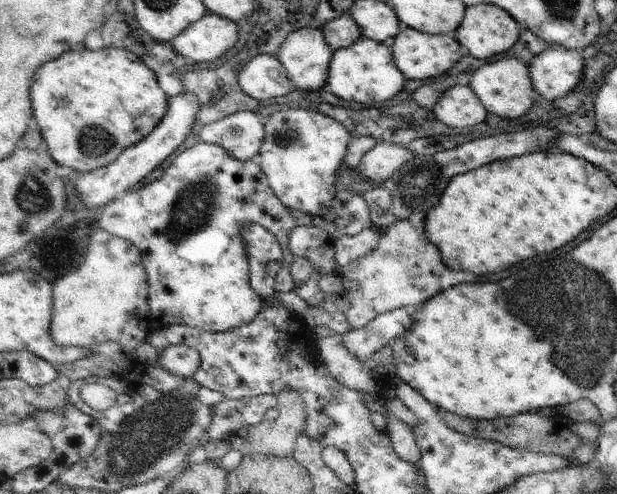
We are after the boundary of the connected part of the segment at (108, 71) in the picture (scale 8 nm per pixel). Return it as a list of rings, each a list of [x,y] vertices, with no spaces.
[[[82,46],[82,48],[74,50],[74,52],[62,54],[58,60],[52,60],[52,62],[44,64],[34,74],[34,84],[32,84],[32,90],[30,90],[30,98],[32,98],[32,112],[34,112],[34,118],[36,118],[36,126],[38,126],[42,138],[46,141],[47,150],[51,157],[58,165],[73,168],[76,174],[89,173],[114,162],[122,151],[146,138],[160,124],[167,111],[167,99],[164,91],[160,89],[157,83],[157,74],[154,74],[154,71],[150,70],[150,67],[146,66],[146,63],[137,54],[126,49],[119,49],[118,47],[105,46],[100,50],[91,51]]]

